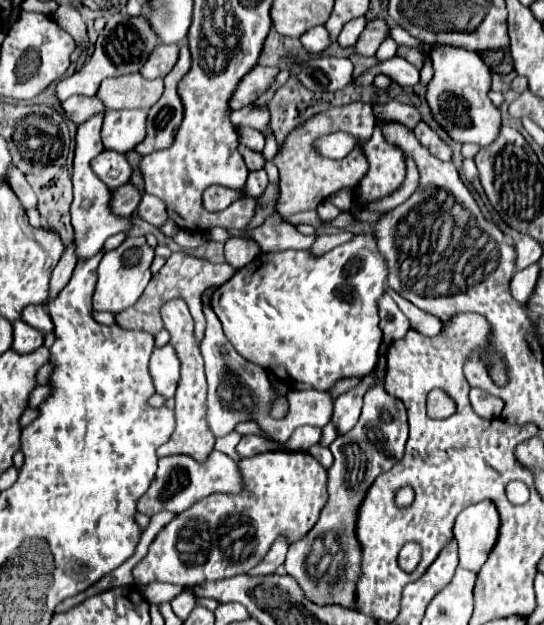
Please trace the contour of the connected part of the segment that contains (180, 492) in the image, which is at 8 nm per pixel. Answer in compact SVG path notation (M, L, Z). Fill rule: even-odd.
M217 450L211 452L209 458L201 464L195 462L193 458L187 458L187 456L165 456L165 458L159 458L159 470L153 478L153 484L139 500L137 510L141 514L147 514L147 516L153 516L153 514L163 512L163 510L179 514L213 492L241 494L243 490L245 490L245 484L243 484L237 462L227 458L225 454L221 454Z

